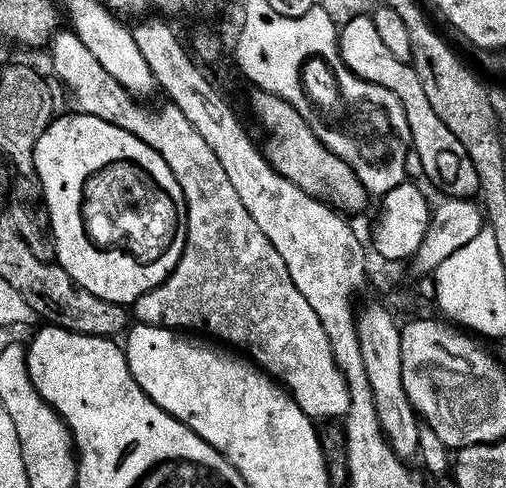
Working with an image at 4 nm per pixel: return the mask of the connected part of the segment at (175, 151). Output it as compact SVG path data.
M71 29L58 30L48 44L48 51L49 59L53 62L54 73L65 82L66 89L73 94L73 99L77 102L76 110L87 115L99 117L103 121L111 121L111 125L119 125L119 129L127 129L127 133L135 133L135 137L139 137L139 141L147 141L147 145L151 145L151 149L155 149L155 153L159 153L163 157L163 161L167 161L167 165L171 165L171 173L175 173L175 181L179 181L179 189L183 189L185 216L187 217L183 253L179 257L173 272L158 287L143 293L143 297L139 297L131 304L132 318L136 322L146 323L152 327L184 329L189 333L206 331L207 334L214 335L215 338L222 339L225 343L230 343L233 346L230 348L236 349L242 356L248 357L266 375L280 383L293 396L293 399L299 405L299 409L303 409L303 413L308 415L310 419L314 421L333 421L338 417L344 416L345 412L349 410L349 389L345 386L345 379L341 376L341 370L333 361L333 350L327 341L327 333L323 333L323 325L319 321L315 309L311 309L311 305L307 305L307 297L303 297L303 293L299 293L299 289L295 289L295 285L287 273L287 265L283 261L283 257L279 257L275 245L271 245L271 241L267 241L267 237L263 237L263 229L259 229L259 225L255 225L255 217L251 217L251 213L247 213L243 201L239 201L239 193L235 193L235 185L231 185L231 181L227 181L227 173L223 173L223 165L219 165L219 157L215 157L215 153L211 153L207 141L203 141L203 137L199 137L199 133L195 133L195 125L191 125L191 121L187 121L187 117L183 117L183 113L179 113L177 106L168 101L162 102L163 105L158 111L148 111L147 108L140 107L137 104L140 102L129 94L126 87L119 85L119 81L115 81L115 77L111 77L111 73L107 73L107 69L103 69L103 65L99 65L99 61L95 61L95 56L91 54L91 49L87 49L87 45L83 45L83 41L79 41L79 37Z

